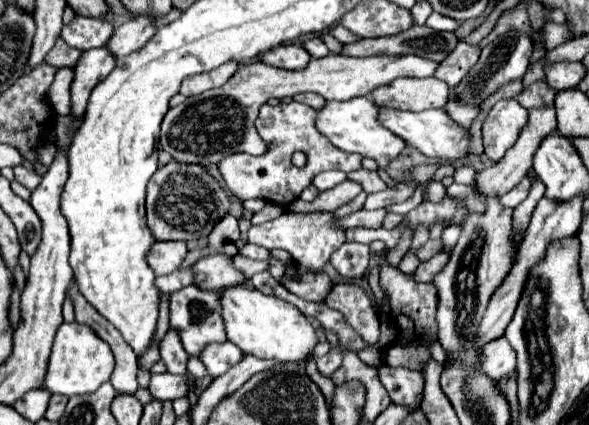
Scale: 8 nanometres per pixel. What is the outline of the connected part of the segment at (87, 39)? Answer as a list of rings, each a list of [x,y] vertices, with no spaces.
[[[75,16],[67,26],[63,26],[61,38],[77,50],[101,48],[113,36],[113,24],[103,18]]]

